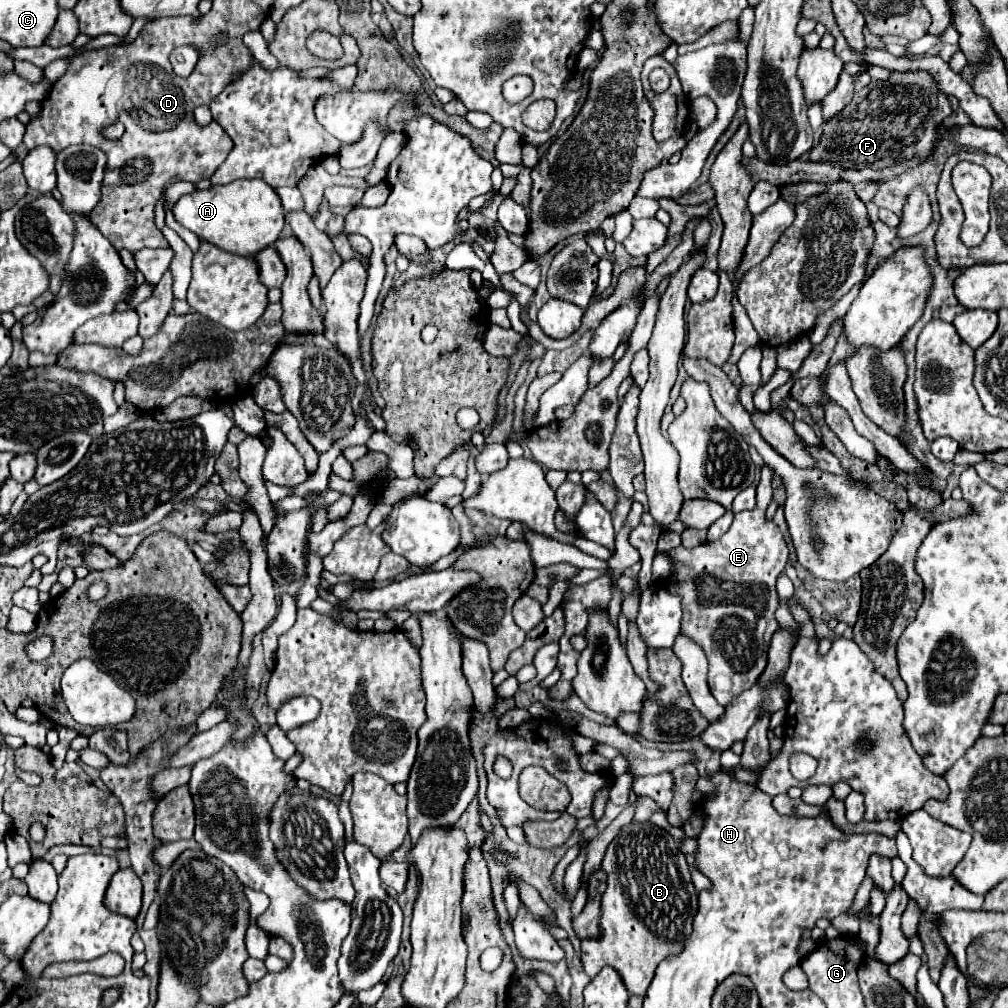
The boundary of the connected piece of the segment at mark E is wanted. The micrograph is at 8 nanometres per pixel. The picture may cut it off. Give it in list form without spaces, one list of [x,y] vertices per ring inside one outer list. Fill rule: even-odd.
[[[763,465],[761,481],[757,485],[755,509],[737,513],[731,529],[721,539],[703,543],[693,549],[679,545],[679,547],[667,551],[667,555],[673,563],[673,571],[671,571],[671,577],[663,583],[663,587],[669,593],[679,593],[679,597],[683,599],[681,601],[683,603],[681,631],[685,637],[689,637],[691,641],[701,645],[701,649],[705,651],[705,655],[709,659],[709,675],[707,675],[709,689],[711,689],[713,697],[717,699],[717,703],[723,707],[731,703],[731,697],[735,697],[735,695],[743,693],[745,689],[751,689],[751,685],[755,685],[755,681],[759,679],[759,675],[763,673],[763,669],[767,665],[767,649],[769,649],[771,635],[779,627],[779,623],[775,621],[775,609],[779,607],[775,581],[783,573],[783,567],[789,559],[789,547],[787,547],[787,541],[783,539],[777,523],[773,519],[765,517],[767,505],[773,497],[771,481],[773,481],[773,469]]]

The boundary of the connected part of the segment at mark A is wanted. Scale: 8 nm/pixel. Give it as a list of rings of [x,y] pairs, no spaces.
[[[241,179],[229,185],[187,193],[173,205],[173,215],[177,223],[193,231],[199,239],[237,255],[255,255],[273,245],[285,225],[281,199],[275,189],[259,179]]]

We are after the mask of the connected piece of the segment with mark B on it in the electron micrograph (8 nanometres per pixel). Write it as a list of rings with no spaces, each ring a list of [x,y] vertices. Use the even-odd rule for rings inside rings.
[[[633,821],[621,827],[609,843],[601,871],[607,873],[607,889],[601,897],[601,935],[581,941],[583,969],[593,979],[605,965],[611,965],[625,977],[629,993],[645,995],[657,965],[665,957],[681,953],[691,935],[697,891],[691,883],[685,855],[669,831],[651,821]]]

